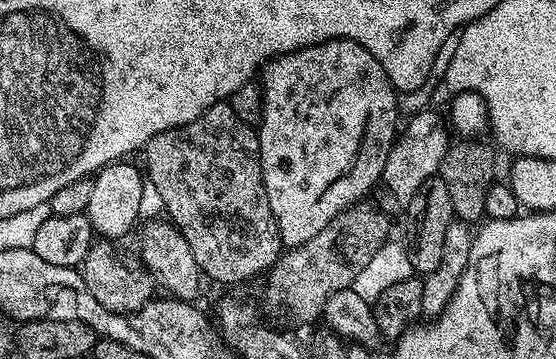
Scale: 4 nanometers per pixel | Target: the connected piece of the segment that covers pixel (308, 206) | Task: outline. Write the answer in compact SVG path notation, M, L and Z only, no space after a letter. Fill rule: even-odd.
M329 39L323 43L317 43L315 47L305 47L299 51L292 51L289 55L279 55L271 59L261 68L260 86L264 97L264 113L256 130L260 145L264 189L268 193L268 205L272 205L272 213L278 222L278 232L283 244L287 248L299 247L301 243L307 243L309 239L316 237L316 233L320 233L320 229L328 226L334 216L342 214L351 205L365 200L362 198L373 189L374 182L378 183L381 180L389 151L394 147L396 128L399 126L400 99L394 90L394 84L391 83L385 69L380 65L380 61L376 61L376 57L372 57L372 53L364 49L364 45L351 39Z

